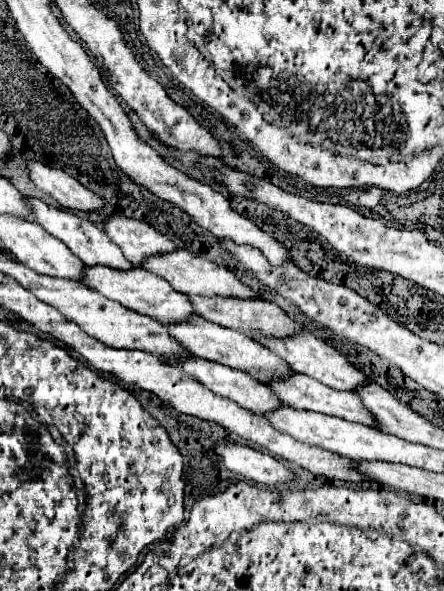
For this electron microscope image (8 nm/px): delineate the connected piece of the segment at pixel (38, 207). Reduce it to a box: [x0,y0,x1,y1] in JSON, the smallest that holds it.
[25,196,133,268]

